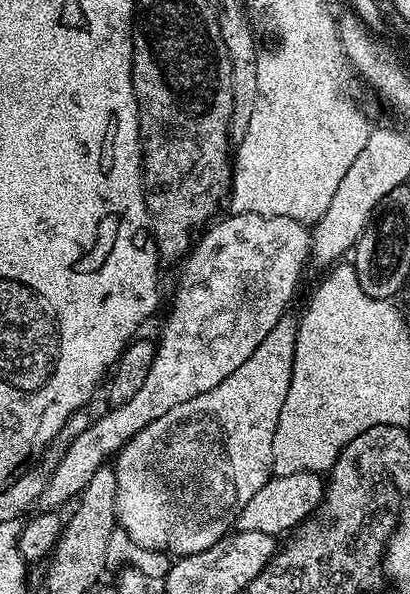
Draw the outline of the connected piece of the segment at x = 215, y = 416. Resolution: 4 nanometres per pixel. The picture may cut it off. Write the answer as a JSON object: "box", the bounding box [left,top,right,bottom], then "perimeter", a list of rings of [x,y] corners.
{"box":[114,317,297,557],"perimeter":[[[285,317],[266,333],[262,345],[214,389],[174,405],[158,421],[134,433],[114,456],[117,477],[116,521],[128,534],[129,544],[163,551],[172,557],[202,553],[229,534],[228,527],[240,518],[246,501],[273,478],[272,454],[279,413],[292,380],[292,358],[296,348],[297,320]]]}

